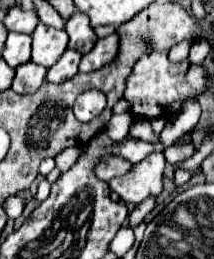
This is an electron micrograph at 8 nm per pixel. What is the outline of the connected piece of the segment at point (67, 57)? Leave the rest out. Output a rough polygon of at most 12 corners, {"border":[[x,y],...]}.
{"border":[[68,48],[46,80],[62,84],[78,72],[80,56]]}

